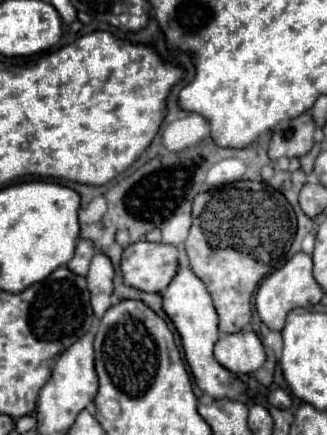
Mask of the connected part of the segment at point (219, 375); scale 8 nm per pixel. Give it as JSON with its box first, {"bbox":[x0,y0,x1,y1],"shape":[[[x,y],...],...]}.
{"bbox":[163,264,247,402],"shape":[[[179,264],[175,278],[163,292],[163,310],[171,318],[173,326],[177,328],[177,332],[181,336],[185,358],[187,358],[187,364],[189,364],[193,376],[195,376],[195,384],[203,392],[207,392],[211,398],[225,398],[225,394],[229,394],[229,398],[247,402],[247,386],[237,376],[229,374],[229,370],[225,370],[213,358],[213,346],[219,340],[217,312],[213,308],[213,302],[211,302],[211,296],[207,292],[205,284],[191,272],[189,266]]]}

